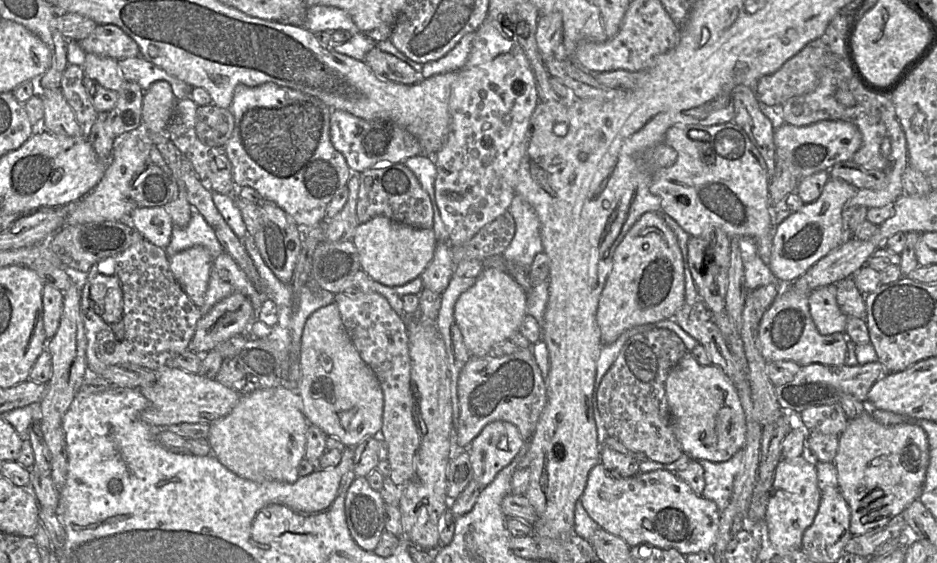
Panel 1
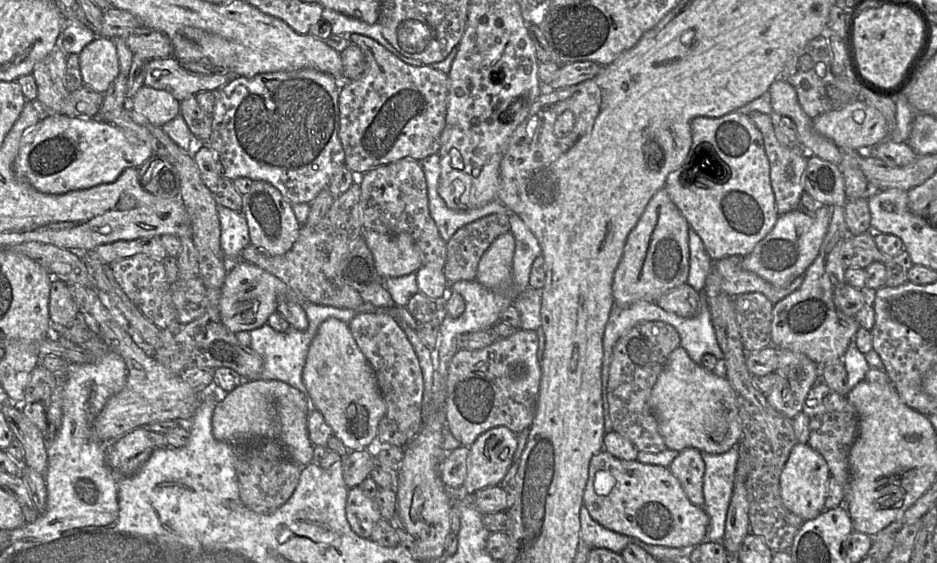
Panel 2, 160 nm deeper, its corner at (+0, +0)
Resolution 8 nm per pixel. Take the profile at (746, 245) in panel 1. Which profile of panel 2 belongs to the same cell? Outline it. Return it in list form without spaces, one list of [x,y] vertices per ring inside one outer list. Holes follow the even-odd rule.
[[[728,256],[714,261],[714,269],[720,275],[721,288],[732,297],[744,293],[760,292],[773,304],[776,304],[787,295],[797,290],[802,282],[803,275],[797,277],[788,287],[778,288],[758,276],[742,268],[742,256]]]

